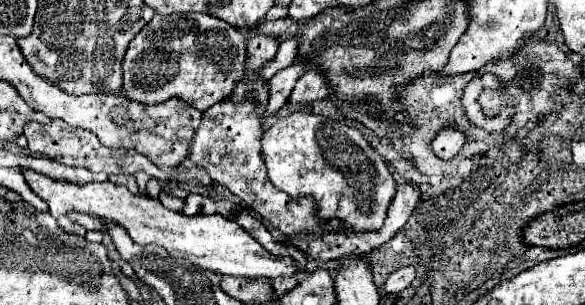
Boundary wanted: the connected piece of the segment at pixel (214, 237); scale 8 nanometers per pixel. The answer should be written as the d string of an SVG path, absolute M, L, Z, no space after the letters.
M24 169L24 179L30 189L48 203L48 211L58 219L70 211L108 217L122 225L130 239L138 245L158 245L168 251L168 255L186 259L198 267L214 271L218 275L232 277L260 277L260 279L276 279L282 275L294 275L296 265L290 257L274 257L268 253L256 239L252 239L238 223L222 217L222 215L196 215L188 217L182 211L166 209L158 199L150 199L148 195L134 195L124 185L114 183L72 183L52 179L48 175L36 173L32 169Z

